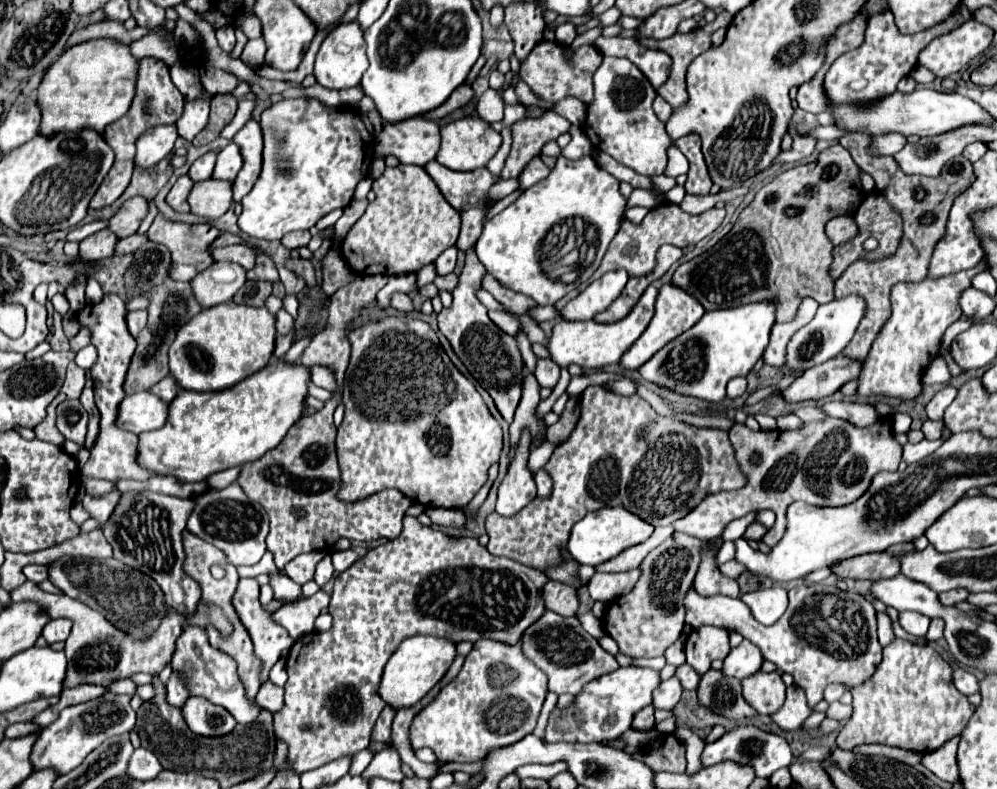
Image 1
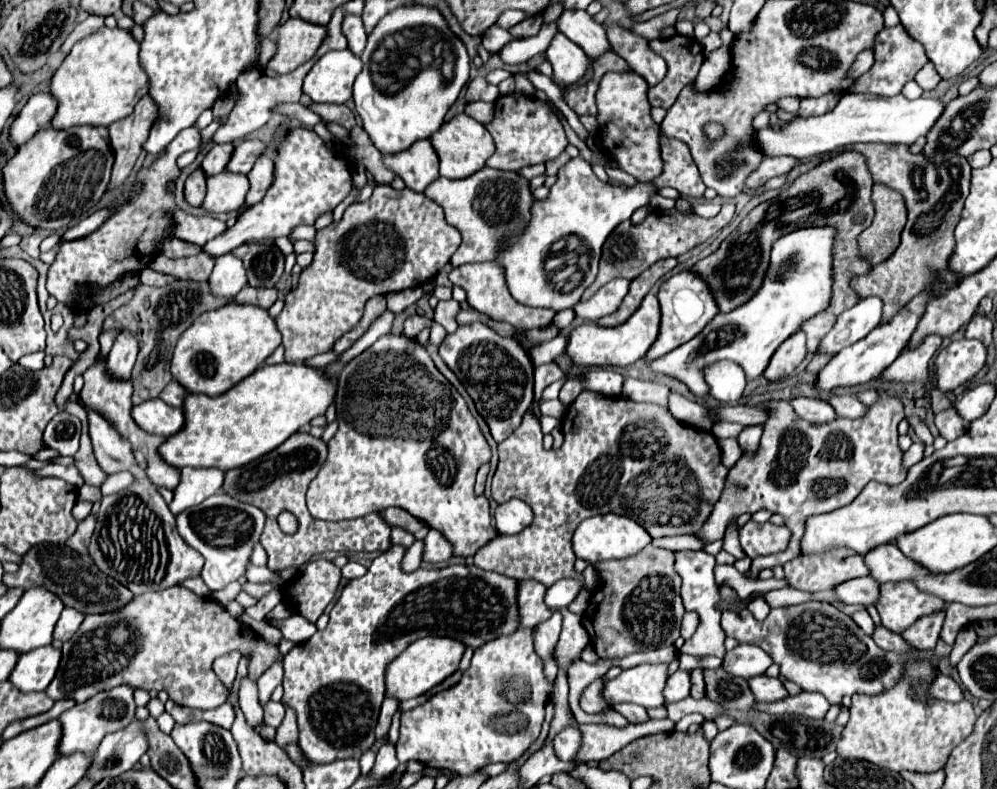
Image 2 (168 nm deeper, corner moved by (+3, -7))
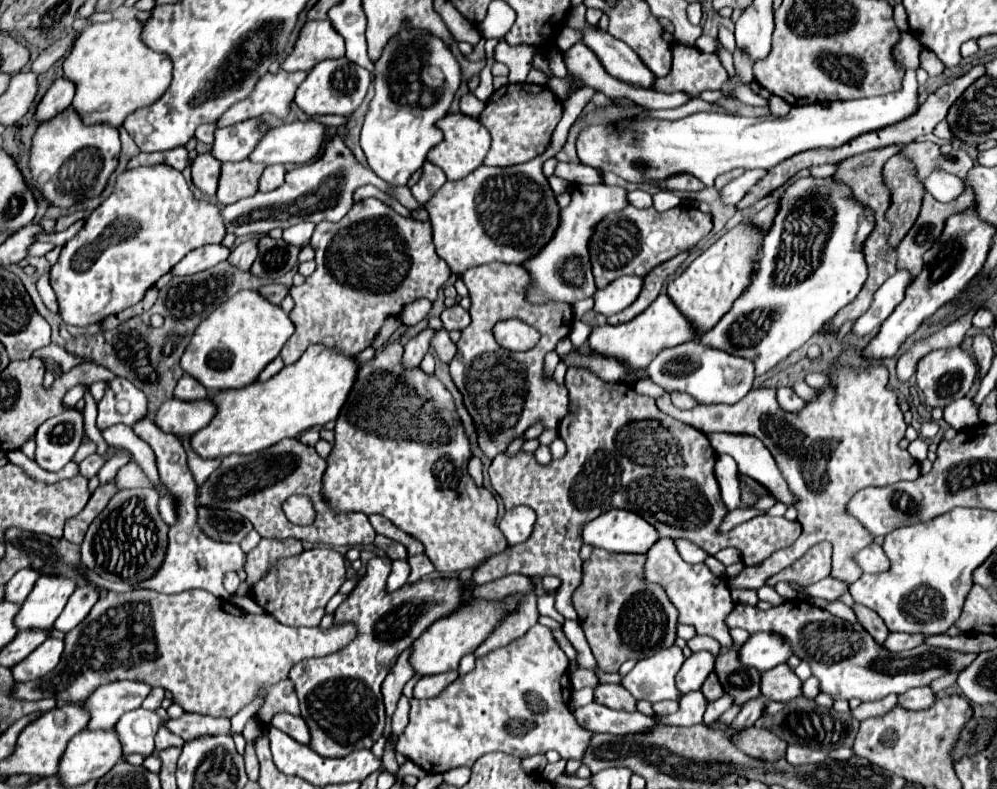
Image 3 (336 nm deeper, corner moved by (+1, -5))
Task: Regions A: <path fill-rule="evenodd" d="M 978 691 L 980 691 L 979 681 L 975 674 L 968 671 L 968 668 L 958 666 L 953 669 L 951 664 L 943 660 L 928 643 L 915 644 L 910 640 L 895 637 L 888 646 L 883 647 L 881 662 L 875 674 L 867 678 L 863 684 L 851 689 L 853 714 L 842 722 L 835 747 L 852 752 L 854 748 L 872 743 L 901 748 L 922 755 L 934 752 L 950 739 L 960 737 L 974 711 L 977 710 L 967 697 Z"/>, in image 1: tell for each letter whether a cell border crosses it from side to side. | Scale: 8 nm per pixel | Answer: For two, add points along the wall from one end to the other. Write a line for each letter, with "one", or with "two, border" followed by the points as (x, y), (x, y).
A: two, border (953, 669), (951, 673), (952, 683), (966, 697)

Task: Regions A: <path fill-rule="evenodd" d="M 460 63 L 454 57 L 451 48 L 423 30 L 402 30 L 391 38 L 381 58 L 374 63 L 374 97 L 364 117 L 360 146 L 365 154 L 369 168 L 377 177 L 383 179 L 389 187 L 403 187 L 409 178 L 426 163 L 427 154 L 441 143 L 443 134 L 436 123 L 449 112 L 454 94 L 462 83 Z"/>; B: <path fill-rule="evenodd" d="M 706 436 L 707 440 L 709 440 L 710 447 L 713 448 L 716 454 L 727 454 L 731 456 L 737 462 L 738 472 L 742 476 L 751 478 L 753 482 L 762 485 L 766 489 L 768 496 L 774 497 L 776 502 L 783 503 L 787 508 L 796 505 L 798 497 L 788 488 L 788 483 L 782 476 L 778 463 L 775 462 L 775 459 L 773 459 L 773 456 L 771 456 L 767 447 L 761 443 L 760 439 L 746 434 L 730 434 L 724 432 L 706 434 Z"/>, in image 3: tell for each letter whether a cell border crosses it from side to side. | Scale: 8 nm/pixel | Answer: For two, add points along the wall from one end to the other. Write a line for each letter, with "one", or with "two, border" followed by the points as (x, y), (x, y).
A: one
B: one

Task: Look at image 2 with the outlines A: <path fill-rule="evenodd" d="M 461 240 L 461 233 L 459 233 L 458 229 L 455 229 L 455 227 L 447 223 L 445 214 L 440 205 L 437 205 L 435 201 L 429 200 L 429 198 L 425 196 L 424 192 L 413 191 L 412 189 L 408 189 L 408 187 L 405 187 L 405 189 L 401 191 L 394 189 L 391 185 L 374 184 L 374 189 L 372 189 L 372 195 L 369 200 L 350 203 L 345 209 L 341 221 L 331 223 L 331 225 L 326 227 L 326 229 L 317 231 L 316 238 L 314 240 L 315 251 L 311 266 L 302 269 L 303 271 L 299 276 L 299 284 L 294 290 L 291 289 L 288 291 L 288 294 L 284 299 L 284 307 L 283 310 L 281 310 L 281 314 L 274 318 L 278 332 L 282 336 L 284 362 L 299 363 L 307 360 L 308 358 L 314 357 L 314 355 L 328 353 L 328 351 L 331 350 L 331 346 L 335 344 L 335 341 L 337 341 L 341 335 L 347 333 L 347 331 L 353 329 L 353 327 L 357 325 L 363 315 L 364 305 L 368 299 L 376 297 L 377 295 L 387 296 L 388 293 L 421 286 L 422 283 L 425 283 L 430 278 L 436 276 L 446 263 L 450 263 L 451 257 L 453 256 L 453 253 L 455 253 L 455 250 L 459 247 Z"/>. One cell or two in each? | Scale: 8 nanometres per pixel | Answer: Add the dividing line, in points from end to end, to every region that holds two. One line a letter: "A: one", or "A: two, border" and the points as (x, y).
A: one

